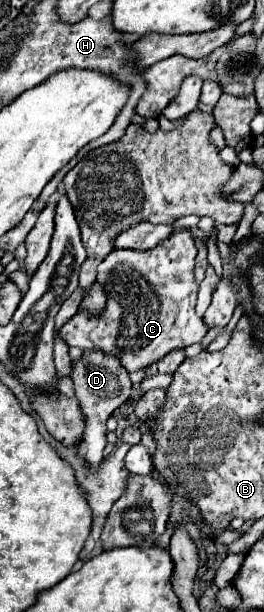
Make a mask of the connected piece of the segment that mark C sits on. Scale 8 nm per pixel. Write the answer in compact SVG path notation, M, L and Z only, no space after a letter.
M187 229L175 231L159 247L147 251L117 249L97 267L97 281L107 295L103 315L77 311L61 329L69 347L103 351L117 357L127 371L139 371L163 359L173 349L201 343L209 327L195 313L199 283L193 277L197 245Z

